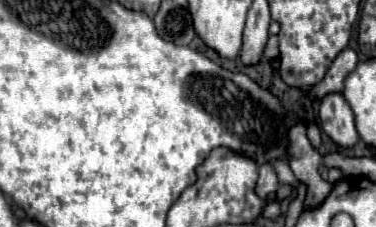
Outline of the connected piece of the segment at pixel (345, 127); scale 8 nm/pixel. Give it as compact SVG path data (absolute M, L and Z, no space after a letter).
M329 93L323 97L321 107L319 107L319 119L323 131L339 145L345 149L351 149L359 141L359 133L355 129L355 119L353 111L343 99L341 93Z

